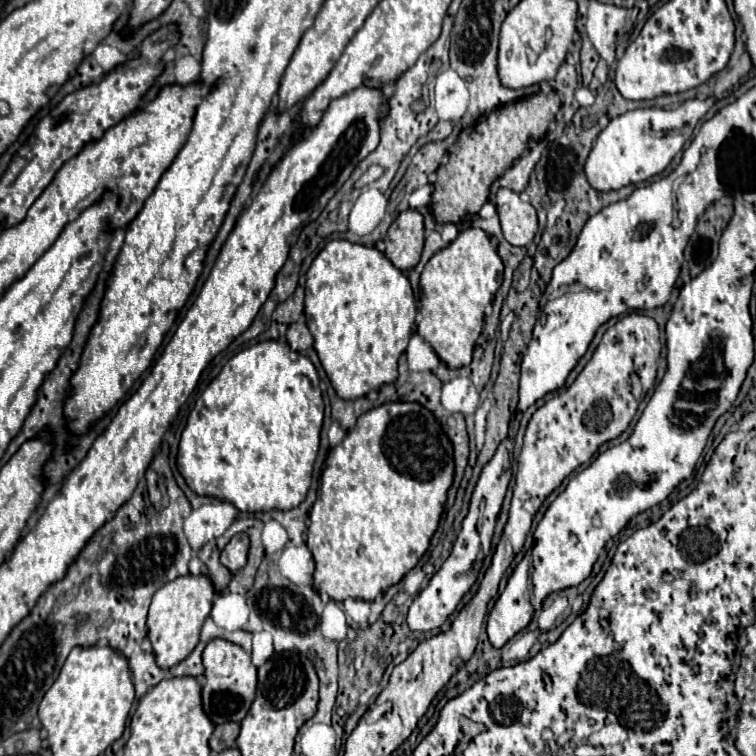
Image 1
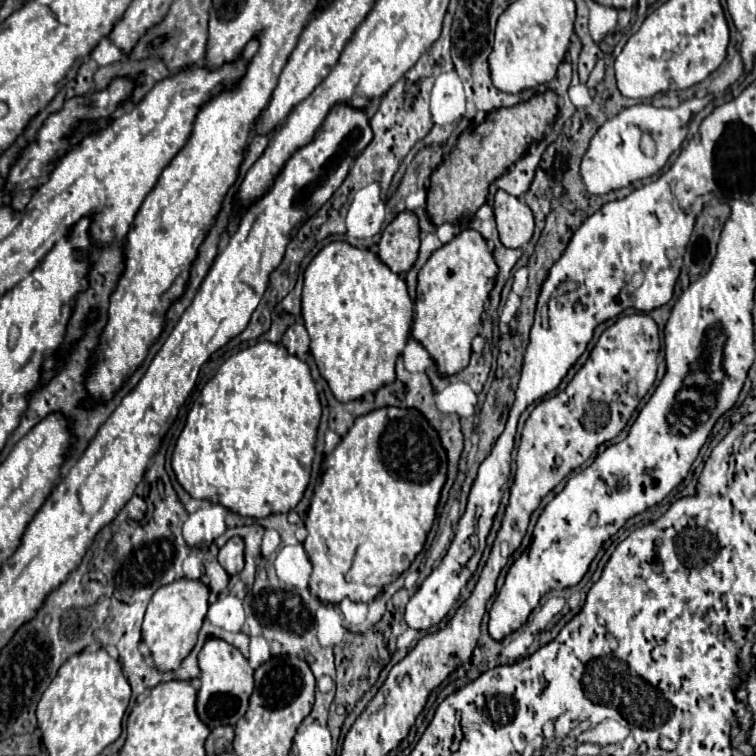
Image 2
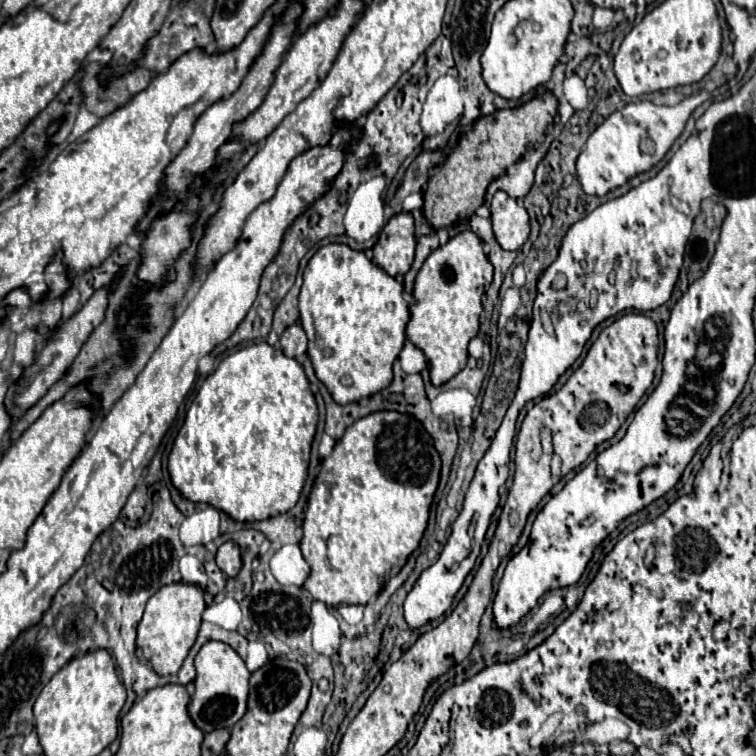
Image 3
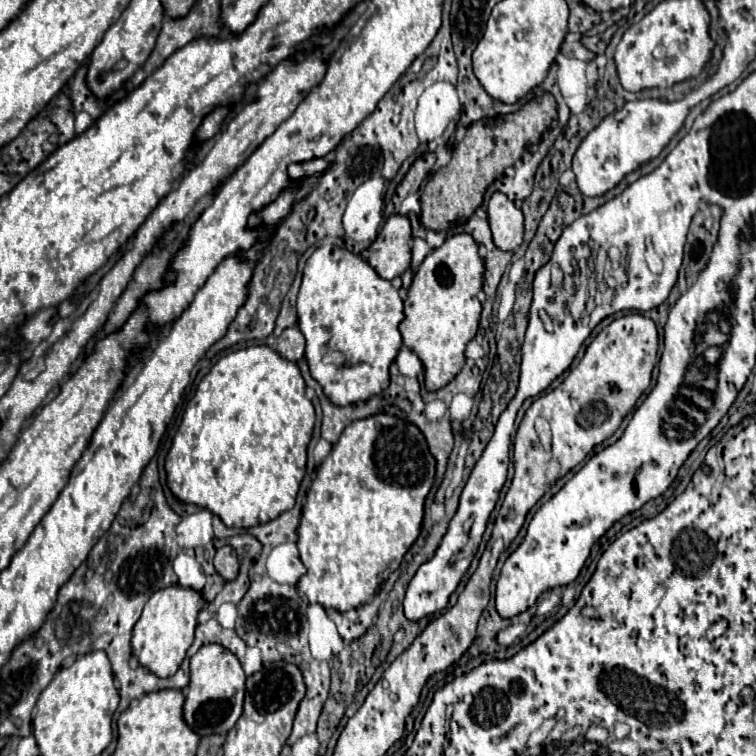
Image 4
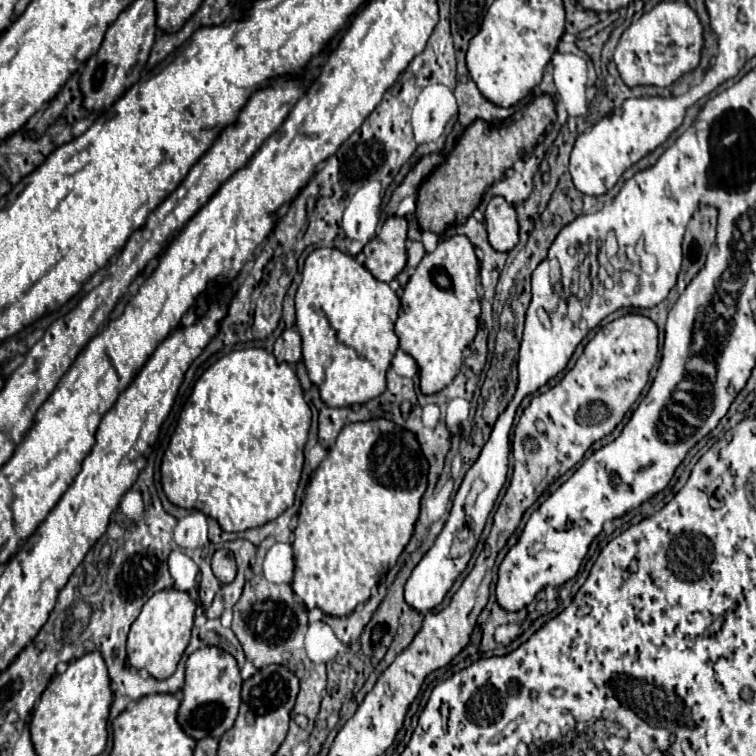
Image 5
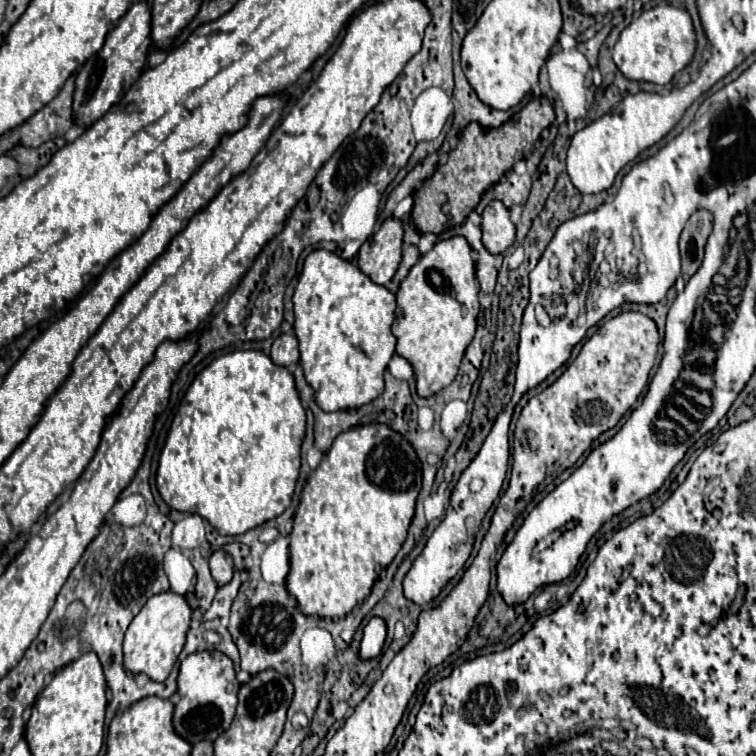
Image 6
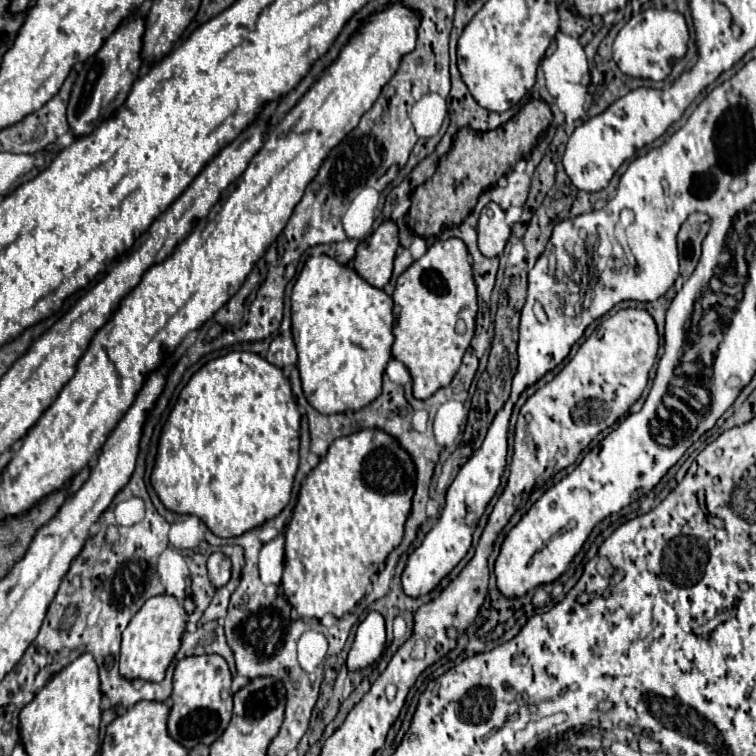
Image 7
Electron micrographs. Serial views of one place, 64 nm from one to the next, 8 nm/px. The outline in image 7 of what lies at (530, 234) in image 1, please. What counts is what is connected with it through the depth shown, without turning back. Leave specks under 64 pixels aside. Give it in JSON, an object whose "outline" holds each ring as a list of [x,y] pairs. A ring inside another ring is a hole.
{"outline":[[[488,202],[480,212],[478,250],[484,256],[494,258],[504,250],[508,238],[510,238],[510,226],[504,220],[504,210],[498,204]]]}

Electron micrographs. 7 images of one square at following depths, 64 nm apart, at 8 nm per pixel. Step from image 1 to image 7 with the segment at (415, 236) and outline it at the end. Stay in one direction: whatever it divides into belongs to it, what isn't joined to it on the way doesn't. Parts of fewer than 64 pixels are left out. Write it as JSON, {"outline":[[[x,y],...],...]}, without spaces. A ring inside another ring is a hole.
{"outline":[[[392,220],[382,222],[370,238],[358,244],[354,270],[374,288],[382,288],[392,276],[394,254],[398,250],[398,228]]]}

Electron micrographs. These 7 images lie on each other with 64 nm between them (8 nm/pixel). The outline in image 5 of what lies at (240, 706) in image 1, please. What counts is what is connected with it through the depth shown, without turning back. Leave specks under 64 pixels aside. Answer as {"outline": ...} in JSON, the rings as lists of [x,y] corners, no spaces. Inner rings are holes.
{"outline":[[[206,646],[196,650],[186,660],[186,674],[182,686],[182,702],[178,708],[178,724],[180,728],[194,740],[202,740],[206,736],[220,738],[228,728],[232,728],[238,708],[240,708],[240,670],[234,656],[228,652]]]}

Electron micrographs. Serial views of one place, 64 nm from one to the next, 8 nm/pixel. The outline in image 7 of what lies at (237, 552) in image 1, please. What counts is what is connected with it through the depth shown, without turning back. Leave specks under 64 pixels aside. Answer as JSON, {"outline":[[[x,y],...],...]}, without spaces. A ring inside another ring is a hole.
{"outline":[[[214,552],[208,556],[208,578],[214,588],[224,586],[230,580],[230,558],[222,552]]]}

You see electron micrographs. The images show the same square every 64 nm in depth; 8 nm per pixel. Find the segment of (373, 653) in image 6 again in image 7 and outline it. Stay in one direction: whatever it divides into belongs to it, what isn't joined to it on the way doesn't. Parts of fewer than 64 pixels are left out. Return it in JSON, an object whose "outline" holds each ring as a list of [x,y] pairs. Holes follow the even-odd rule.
{"outline":[[[368,612],[368,616],[356,628],[354,642],[346,660],[348,670],[356,672],[371,666],[380,659],[380,654],[383,654],[385,648],[385,619],[378,612]]]}

